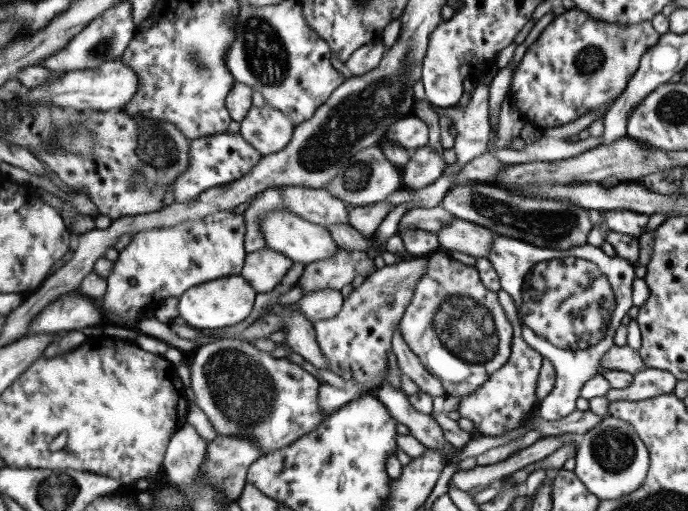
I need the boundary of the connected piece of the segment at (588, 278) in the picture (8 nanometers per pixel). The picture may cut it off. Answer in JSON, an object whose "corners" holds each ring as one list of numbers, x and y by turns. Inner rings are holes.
{"corners":[[495,234,486,259,497,273,500,289,518,303,523,324,520,330,522,340,546,359,554,371,555,382,552,390,537,402,537,413,541,419,549,421,571,414,576,410,575,401,580,396,583,383,598,374,601,356,608,348,614,346,612,339,616,329,621,325,621,318,633,306,631,303,631,282,635,278,633,264,619,257,607,256,600,247,593,247,587,243,567,250,553,250]]}

